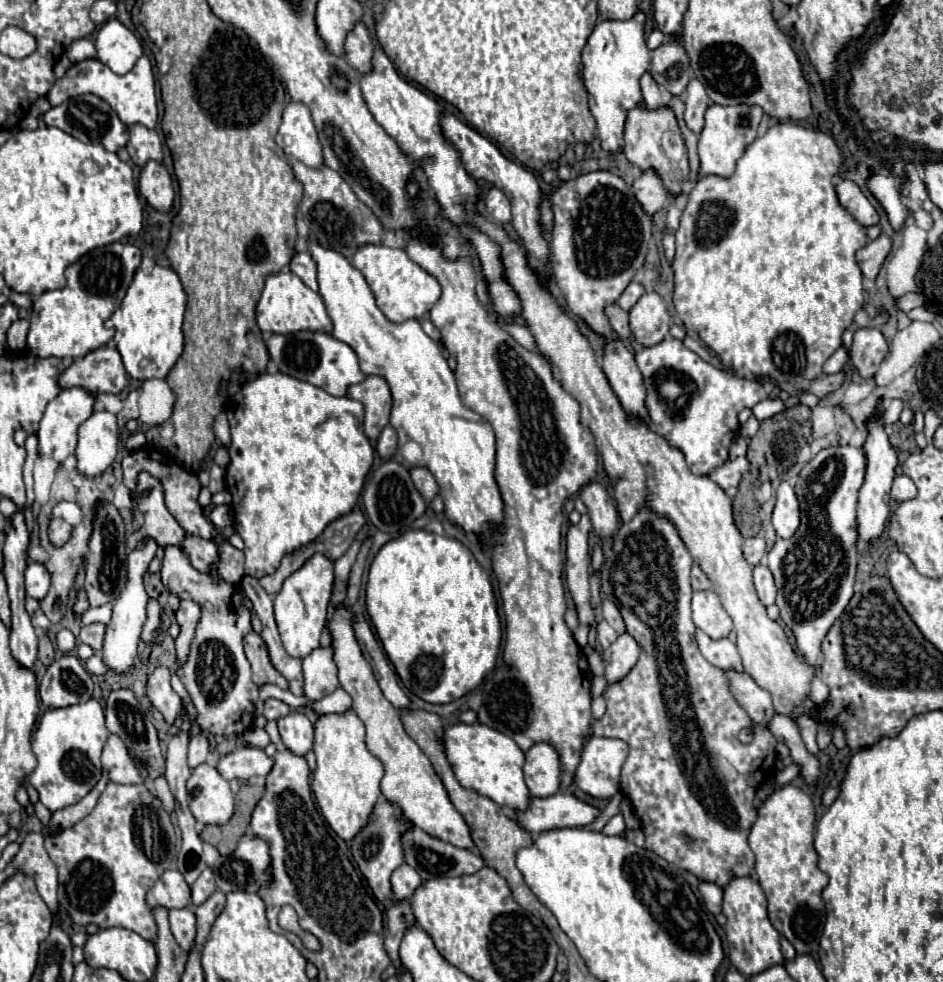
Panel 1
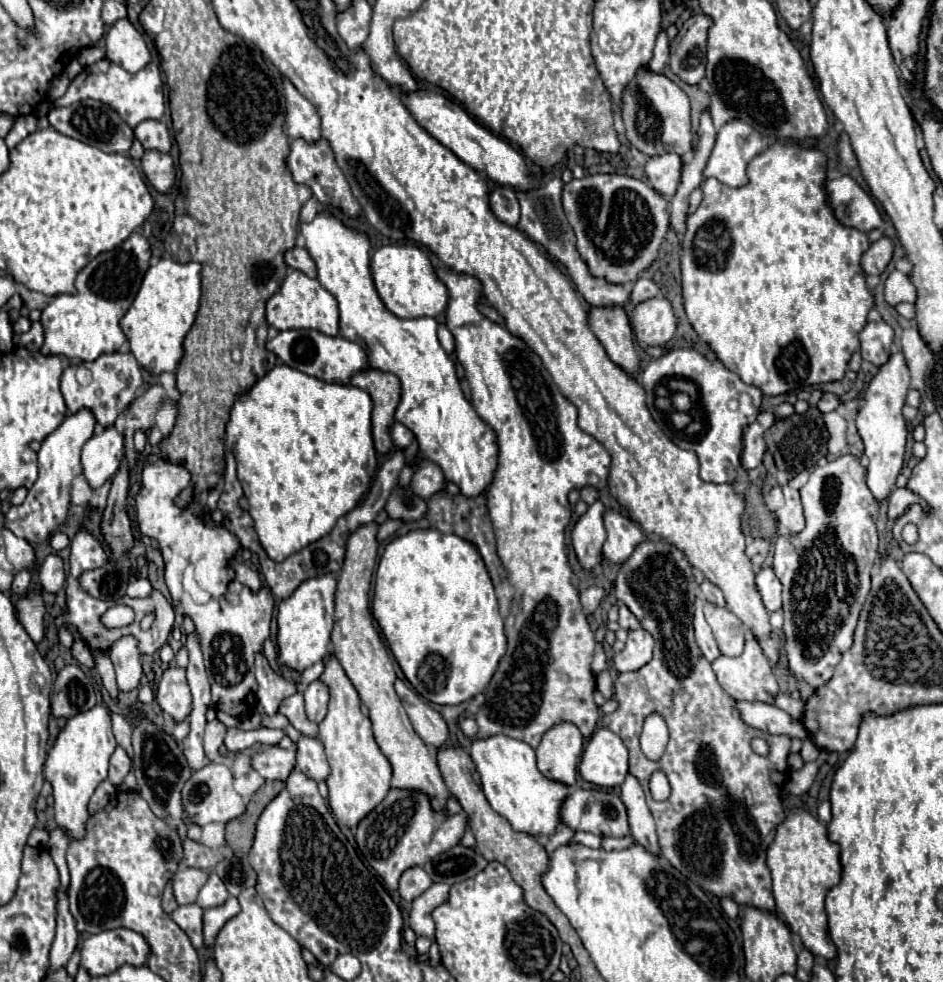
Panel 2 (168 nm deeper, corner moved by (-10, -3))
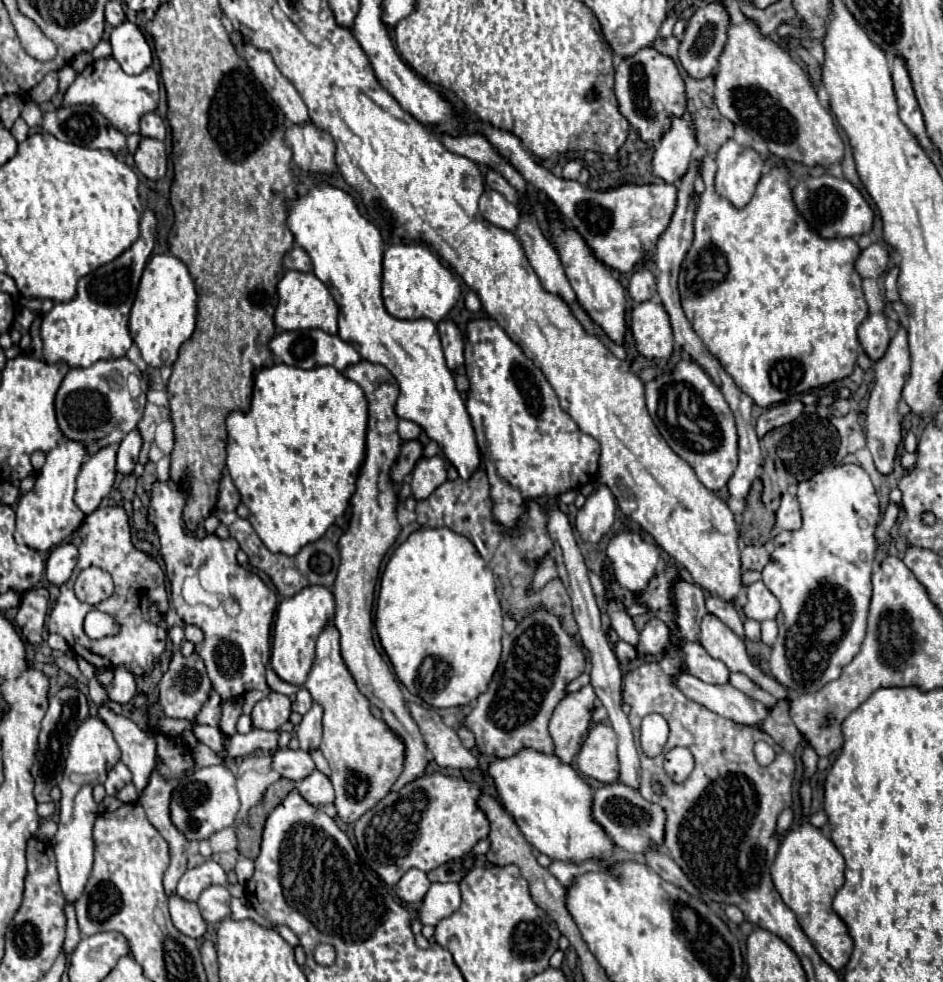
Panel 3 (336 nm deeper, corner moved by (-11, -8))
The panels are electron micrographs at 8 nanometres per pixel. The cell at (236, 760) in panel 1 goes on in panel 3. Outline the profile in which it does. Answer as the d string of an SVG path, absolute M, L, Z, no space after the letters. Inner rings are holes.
M284 748L284 750L276 750L272 754L272 770L292 782L302 780L302 776L308 776L314 768L316 766L314 766L310 754L304 750Z

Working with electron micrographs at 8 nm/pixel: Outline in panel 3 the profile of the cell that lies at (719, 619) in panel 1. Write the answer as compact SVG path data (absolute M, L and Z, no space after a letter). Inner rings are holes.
M706 614L700 624L700 630L700 644L712 658L722 660L730 668L730 672L746 674L778 700L788 698L788 692L782 684L778 684L774 678L768 678L766 674L762 674L762 670L750 664L744 638L734 634L726 624L722 624L722 620L718 620L714 614Z

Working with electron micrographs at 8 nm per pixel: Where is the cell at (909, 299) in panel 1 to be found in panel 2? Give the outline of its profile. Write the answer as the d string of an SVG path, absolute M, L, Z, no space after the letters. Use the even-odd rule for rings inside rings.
M891 271L889 277L885 279L885 289L883 289L885 301L889 305L897 305L901 301L907 303L915 303L917 299L917 291L913 287L913 283L909 281L909 277L901 271Z

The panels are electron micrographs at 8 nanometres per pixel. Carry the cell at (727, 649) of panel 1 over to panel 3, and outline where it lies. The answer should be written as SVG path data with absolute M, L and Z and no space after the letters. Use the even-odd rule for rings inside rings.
M682 580L682 584L674 588L674 596L678 596L678 616L676 616L678 634L686 642L700 644L700 622L706 614L702 588Z

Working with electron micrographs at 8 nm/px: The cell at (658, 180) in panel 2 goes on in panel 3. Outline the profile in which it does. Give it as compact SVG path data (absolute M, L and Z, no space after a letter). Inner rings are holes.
M672 118L672 126L656 146L652 158L654 176L662 178L666 184L674 184L676 180L684 178L696 146L698 144L692 122L684 118Z

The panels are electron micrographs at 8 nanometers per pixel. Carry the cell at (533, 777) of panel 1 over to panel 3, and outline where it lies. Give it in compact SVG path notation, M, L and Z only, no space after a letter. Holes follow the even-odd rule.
M588 684L578 692L568 694L554 710L550 720L550 736L554 740L554 754L562 764L570 764L580 750L582 736L588 732L588 724L594 708L594 688Z

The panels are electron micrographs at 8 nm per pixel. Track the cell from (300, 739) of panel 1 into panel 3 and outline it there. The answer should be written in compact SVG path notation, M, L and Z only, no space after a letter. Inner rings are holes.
M314 770L304 780L300 780L296 788L314 806L324 806L334 802L334 788L330 784L330 778L324 776L320 770Z

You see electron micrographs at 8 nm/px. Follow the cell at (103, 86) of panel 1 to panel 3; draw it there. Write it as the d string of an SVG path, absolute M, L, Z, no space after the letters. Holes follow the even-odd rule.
M102 58L94 64L86 66L76 80L70 84L70 88L64 94L62 106L74 106L74 104L88 104L102 112L118 130L126 134L138 132L140 118L144 114L156 112L159 104L159 74L154 68L146 68L146 72L138 76L128 76L122 72L118 62L114 58Z

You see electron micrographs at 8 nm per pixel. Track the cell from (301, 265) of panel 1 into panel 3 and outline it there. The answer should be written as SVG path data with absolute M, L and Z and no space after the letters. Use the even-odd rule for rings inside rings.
M294 246L294 248L284 256L284 266L286 266L286 270L312 272L312 260L310 260L310 256L308 256L300 246Z

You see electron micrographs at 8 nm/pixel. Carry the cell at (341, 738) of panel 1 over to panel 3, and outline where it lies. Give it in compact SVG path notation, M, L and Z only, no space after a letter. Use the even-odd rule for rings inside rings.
M332 624L324 628L316 642L316 662L304 684L314 702L324 708L324 738L320 750L332 770L330 780L336 792L336 810L342 822L352 824L370 808L374 808L392 788L402 772L404 744L394 732L386 728L382 720L376 720L370 712L368 700L360 694L350 676L338 644L338 632Z

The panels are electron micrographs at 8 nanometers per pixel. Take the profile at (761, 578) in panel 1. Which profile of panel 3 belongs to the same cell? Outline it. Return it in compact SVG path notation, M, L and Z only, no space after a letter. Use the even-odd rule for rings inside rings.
M762 580L754 582L746 590L746 604L744 604L744 614L752 620L764 622L770 618L776 618L780 612L778 598L764 586Z

